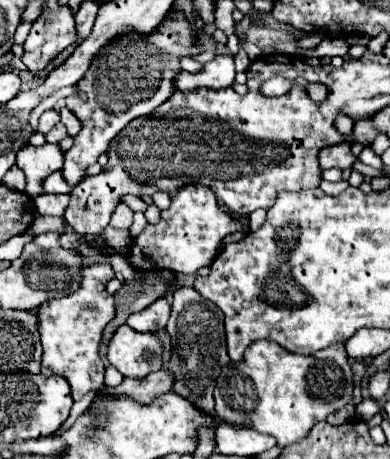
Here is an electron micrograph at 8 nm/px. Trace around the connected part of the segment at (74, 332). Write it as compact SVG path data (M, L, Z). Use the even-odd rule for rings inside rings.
M106 256L106 264L92 264L88 262L88 266L84 266L84 278L80 284L80 290L76 290L74 294L66 296L66 298L58 298L58 300L50 300L44 302L36 314L40 318L40 326L38 330L42 330L42 346L44 346L44 356L42 356L42 374L44 376L64 376L72 388L72 400L80 400L88 390L100 390L104 386L104 364L98 356L100 350L100 340L102 340L102 330L106 328L106 324L114 318L114 298L106 292L106 282L110 278L114 278L114 270L108 264L108 256Z

